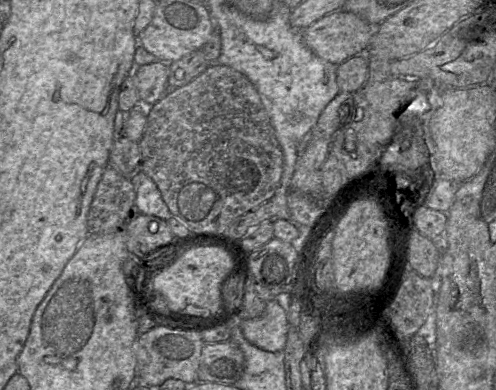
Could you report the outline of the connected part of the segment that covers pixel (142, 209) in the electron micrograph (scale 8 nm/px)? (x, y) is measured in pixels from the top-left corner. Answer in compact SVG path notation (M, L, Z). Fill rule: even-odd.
M139 171L130 181L133 183L136 191L136 212L156 216L165 221L172 217L163 201L160 190L151 178Z

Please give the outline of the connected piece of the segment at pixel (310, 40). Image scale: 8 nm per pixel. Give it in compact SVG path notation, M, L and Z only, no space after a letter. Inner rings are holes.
M340 9L331 12L302 30L304 43L320 58L339 65L345 60L367 50L374 26L353 12Z

